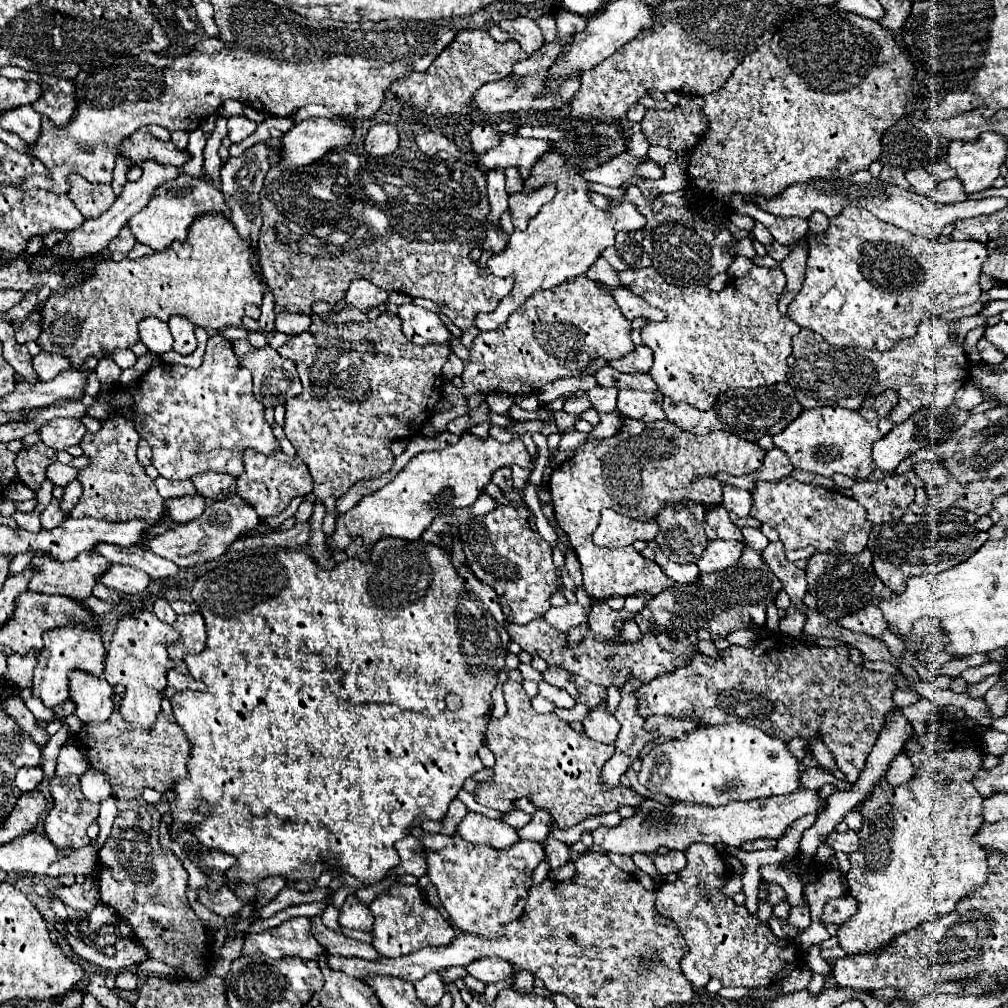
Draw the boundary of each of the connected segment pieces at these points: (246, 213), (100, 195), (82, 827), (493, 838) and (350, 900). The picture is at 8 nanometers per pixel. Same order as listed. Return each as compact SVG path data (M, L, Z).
M256 144L252 148L248 148L242 156L238 158L230 158L222 170L220 170L220 180L222 180L222 194L224 194L224 202L228 204L228 208L232 210L232 224L236 226L238 234L242 238L250 238L254 244L258 242L258 234L260 234L260 226L262 226L262 216L260 216L260 192L262 192L262 184L264 184L264 176L270 170L268 164L268 144Z
M74 174L70 182L72 182L72 188L68 196L76 204L76 208L82 212L84 218L100 216L116 200L116 194L110 184L92 184L80 178L80 174Z
M54 776L50 780L50 794L54 798L54 804L44 820L44 828L46 828L46 836L52 840L52 844L58 848L58 850L76 850L76 848L82 848L82 846L88 846L90 840L86 836L86 828L98 818L98 806L90 804L80 786L78 786L78 776Z
M474 812L466 814L464 820L458 824L458 834L468 842L488 844L492 848L504 848L504 846L512 846L512 842L518 842L516 828Z
M350 894L340 908L340 924L344 928L370 932L372 922L374 922L374 918L372 918L372 912L368 910L368 906L362 904L354 894Z

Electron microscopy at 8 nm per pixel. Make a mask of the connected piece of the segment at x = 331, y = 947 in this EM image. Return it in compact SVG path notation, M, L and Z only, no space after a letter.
M312 916L310 922L312 922L312 934L314 934L314 938L316 938L332 956L344 956L344 958L360 956L360 958L364 958L364 960L378 960L378 958L380 958L380 956L372 950L372 944L346 938L342 932L334 932L334 930L326 928L324 922L322 922L322 916Z

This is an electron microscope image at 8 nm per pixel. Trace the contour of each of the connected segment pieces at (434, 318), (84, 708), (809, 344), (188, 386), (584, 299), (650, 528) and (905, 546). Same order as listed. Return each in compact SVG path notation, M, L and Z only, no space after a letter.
M402 304L398 308L398 316L402 320L402 332L410 342L414 342L414 328L416 328L416 344L448 342L450 338L450 332L440 322L438 314L428 312L416 304Z
M72 670L70 696L76 702L76 716L88 724L108 720L108 716L116 710L120 692L102 676L92 676L84 670Z
M974 316L960 318L958 322L960 322L960 338L958 340L948 338L948 332L952 330L952 326L956 326L956 320L954 322L922 322L918 326L916 336L900 338L898 344L886 352L874 352L868 348L852 348L852 346L850 348L832 348L820 334L812 332L812 330L800 330L800 334L792 338L792 354L788 356L788 366L790 366L788 368L788 384L794 388L794 396L804 410L820 408L820 406L860 408L866 398L882 394L888 388L894 388L900 394L900 402L892 410L890 420L894 424L900 424L924 406L942 408L942 406L952 404L956 390L968 382L970 362L962 350L962 342L964 342L966 332L974 328Z
M210 336L204 360L198 368L188 368L180 364L156 364L146 376L128 386L116 386L108 392L96 396L96 400L86 408L86 414L96 420L108 420L112 416L128 418L142 440L152 448L152 464L160 476L168 480L190 480L200 472L220 472L220 474L242 474L242 450L254 448L264 454L278 450L278 440L272 434L270 424L264 420L264 404L254 398L252 374L240 366L232 352L232 344L220 336Z
M586 274L568 278L560 286L532 294L500 330L480 332L474 338L460 392L466 398L476 392L534 394L558 378L580 376L594 358L626 356L636 348L630 332L632 322L624 318L604 284L586 278Z
M602 510L600 526L596 528L592 540L598 546L606 548L620 548L628 546L636 540L650 542L658 534L658 522L656 520L634 520L628 516L622 516L614 510Z
M954 508L944 516L918 516L914 512L906 512L894 522L872 526L866 548L872 552L872 566L876 576L884 582L884 586L900 594L906 590L908 578L936 574L946 568L952 568L968 560L988 538L988 532L980 532L974 528L974 524L968 522L966 512Z

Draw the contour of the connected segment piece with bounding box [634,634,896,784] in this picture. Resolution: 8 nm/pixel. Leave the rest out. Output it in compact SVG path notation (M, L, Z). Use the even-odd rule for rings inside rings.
M778 634L776 638L764 638L752 648L730 646L720 654L722 660L712 660L704 654L696 654L688 666L680 666L680 670L674 670L672 674L660 676L650 684L642 684L634 692L638 700L638 714L642 718L648 718L652 714L696 718L696 722L706 726L744 722L748 726L764 730L766 734L784 738L784 742L790 742L796 736L812 740L812 736L818 734L832 752L836 766L840 772L844 772L846 780L852 784L858 780L860 770L864 768L864 762L878 738L878 732L884 726L886 712L894 710L892 694L896 690L896 684L890 674L870 672L862 666L856 666L844 646L818 648L796 638L788 638L784 634Z

